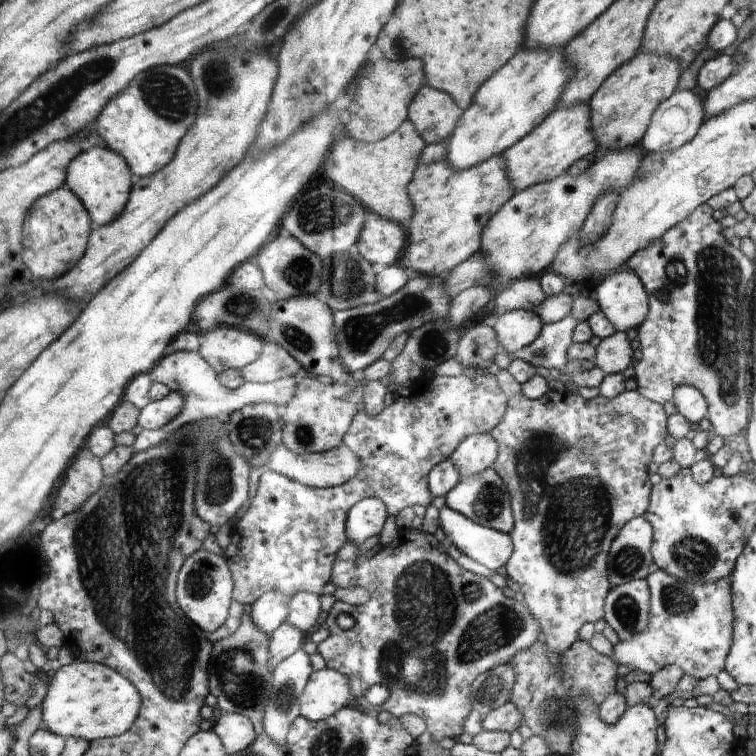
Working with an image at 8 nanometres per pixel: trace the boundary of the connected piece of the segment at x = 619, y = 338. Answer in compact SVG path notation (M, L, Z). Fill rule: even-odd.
M616 331L612 336L602 339L597 346L597 356L592 360L606 374L621 373L632 366L634 349L630 346L628 335Z

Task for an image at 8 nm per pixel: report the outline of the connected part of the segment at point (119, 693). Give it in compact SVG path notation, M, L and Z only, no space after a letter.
M77 660L63 665L55 674L43 704L45 727L64 738L78 737L88 742L122 736L141 715L144 698L136 686L107 664Z

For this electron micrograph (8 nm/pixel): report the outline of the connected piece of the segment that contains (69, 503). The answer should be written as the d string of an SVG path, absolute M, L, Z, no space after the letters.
M88 448L82 450L82 456L70 466L68 480L58 494L58 506L66 512L78 512L102 486L106 474L102 468L102 460L96 458Z

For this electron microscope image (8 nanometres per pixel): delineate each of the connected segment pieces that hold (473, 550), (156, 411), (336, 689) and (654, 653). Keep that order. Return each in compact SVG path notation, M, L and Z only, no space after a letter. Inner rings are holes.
M447 505L439 510L438 522L448 541L490 570L504 566L512 554L508 534L480 526Z
M171 391L166 398L152 401L142 409L139 424L148 430L164 428L172 420L176 420L186 408L186 396L180 392Z
M328 667L312 671L300 695L300 715L314 722L336 715L348 702L348 682L348 677Z
M658 569L645 581L650 590L648 626L632 640L613 646L614 660L651 675L669 665L682 668L684 675L698 681L720 674L732 644L734 613L730 579L694 584Z

